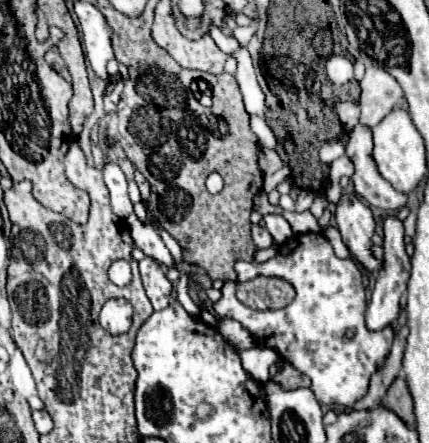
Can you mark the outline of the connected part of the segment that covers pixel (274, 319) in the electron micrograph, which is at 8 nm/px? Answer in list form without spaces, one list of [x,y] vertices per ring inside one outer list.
[[[294,234],[268,262],[238,262],[234,268],[258,270],[260,276],[278,276],[296,288],[296,296],[286,308],[260,312],[246,308],[236,298],[236,282],[226,282],[214,312],[238,320],[260,346],[274,348],[286,362],[310,376],[312,392],[320,404],[354,406],[366,394],[370,376],[384,362],[392,344],[392,328],[370,332],[364,324],[366,298],[356,262],[338,258],[324,234]]]

